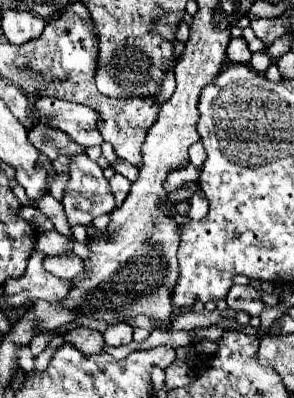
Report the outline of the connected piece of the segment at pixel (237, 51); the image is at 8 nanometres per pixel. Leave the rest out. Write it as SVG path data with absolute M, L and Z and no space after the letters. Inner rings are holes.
M233 38L233 40L227 44L227 58L229 58L233 64L249 64L249 60L251 60L251 50L247 48L245 38Z

